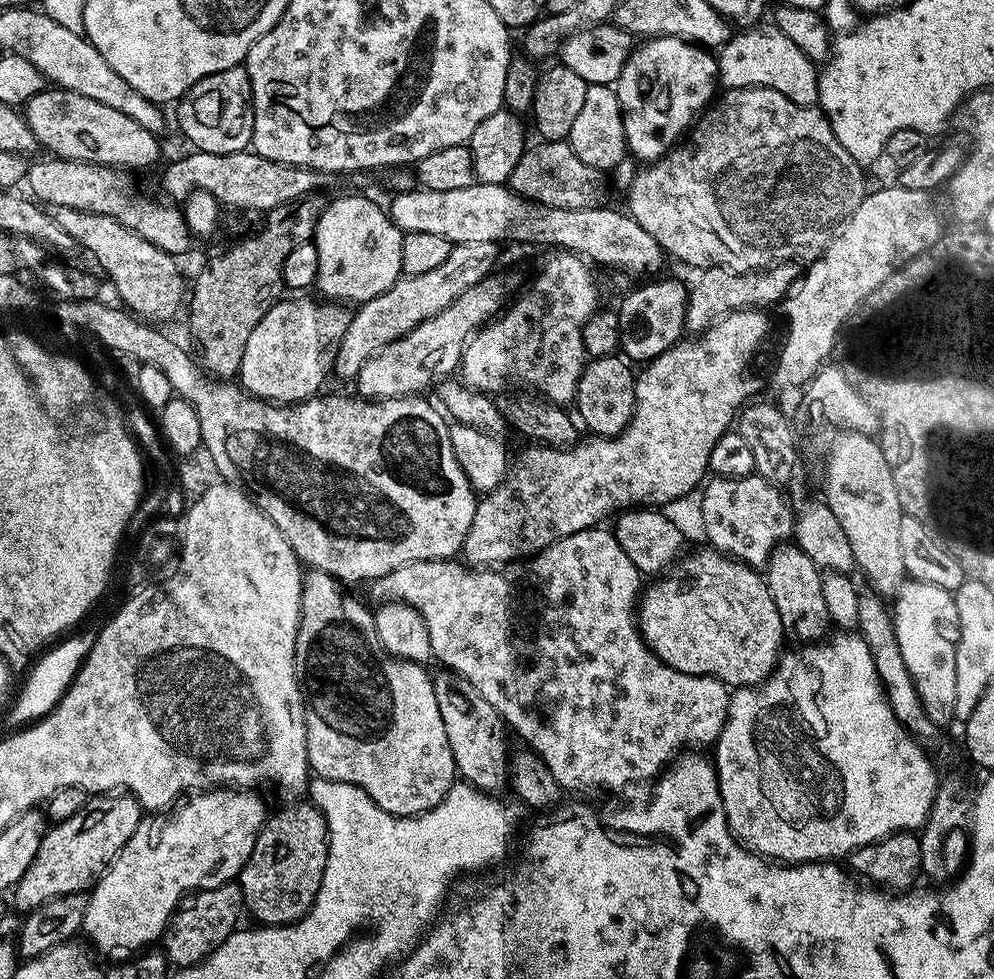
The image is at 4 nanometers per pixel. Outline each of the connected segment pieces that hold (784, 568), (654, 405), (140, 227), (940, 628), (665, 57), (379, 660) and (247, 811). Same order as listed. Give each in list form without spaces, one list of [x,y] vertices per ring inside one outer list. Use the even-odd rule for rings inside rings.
[[[795,542],[779,544],[772,551],[772,557],[768,559],[766,579],[768,589],[770,590],[770,598],[774,598],[774,606],[778,606],[778,618],[782,618],[784,631],[791,639],[793,636],[796,640],[804,640],[800,642],[820,642],[829,635],[828,628],[830,629],[830,621],[828,611],[826,610],[826,598],[822,596],[821,575],[821,569],[817,567],[816,563]]]
[[[742,308],[739,312],[729,312],[727,316],[720,317],[715,324],[705,328],[695,338],[688,338],[692,340],[687,340],[687,338],[681,339],[670,350],[666,350],[660,356],[655,356],[654,359],[647,361],[643,365],[644,373],[641,371],[636,377],[634,414],[630,418],[626,430],[622,430],[616,436],[593,436],[588,434],[571,448],[553,448],[547,444],[537,443],[535,446],[532,446],[534,448],[526,449],[517,460],[515,457],[511,461],[508,475],[504,477],[504,481],[495,490],[485,492],[477,499],[476,509],[474,510],[474,522],[470,522],[470,534],[466,534],[464,539],[462,549],[463,563],[468,566],[504,566],[509,562],[519,562],[527,557],[536,555],[537,552],[542,551],[546,546],[550,546],[556,540],[560,540],[563,536],[569,536],[587,528],[597,527],[601,522],[604,522],[608,515],[611,517],[617,510],[627,509],[629,505],[634,506],[642,503],[648,506],[668,506],[664,504],[670,503],[671,500],[682,499],[687,492],[694,491],[693,493],[695,493],[701,487],[705,477],[709,475],[710,450],[714,450],[718,438],[722,438],[724,433],[733,427],[741,406],[749,398],[752,398],[747,398],[747,396],[754,395],[760,388],[759,378],[752,376],[752,372],[748,367],[751,366],[752,359],[755,358],[756,351],[760,348],[760,343],[768,336],[768,314],[767,311],[759,308]]]
[[[47,158],[33,163],[26,177],[27,191],[43,205],[58,203],[59,206],[77,208],[84,212],[109,215],[122,226],[136,231],[162,250],[179,254],[188,248],[190,233],[183,211],[171,203],[159,204],[156,200],[143,200],[128,193],[128,180],[123,171],[107,164],[89,164],[87,160],[62,160]]]
[[[922,582],[922,586],[926,587],[906,592],[898,589],[895,596],[902,596],[904,602],[891,605],[892,629],[896,632],[902,661],[906,662],[906,670],[910,670],[912,681],[916,683],[924,709],[937,726],[944,726],[954,717],[954,654],[960,633],[958,606],[955,595],[942,586],[930,586],[926,582]]]
[[[653,36],[633,47],[614,87],[620,108],[624,111],[628,152],[644,160],[640,162],[658,160],[713,103],[718,89],[716,56],[691,40],[677,36]]]
[[[315,570],[309,571],[303,581],[300,629],[295,638],[295,666],[304,699],[309,769],[319,779],[358,786],[391,816],[419,816],[430,811],[442,802],[458,780],[458,773],[442,726],[433,677],[427,672],[429,669],[389,656],[376,637],[375,615],[362,605],[347,600],[340,589],[343,588],[341,581]]]
[[[216,786],[181,799],[163,814],[145,815],[134,834],[130,834],[126,846],[122,846],[115,860],[109,864],[108,871],[95,881],[84,911],[83,935],[88,935],[104,952],[116,952],[119,948],[147,949],[163,937],[185,897],[202,888],[216,888],[219,884],[235,881],[238,869],[248,861],[248,855],[254,850],[256,836],[266,819],[264,804],[254,793],[252,790]]]

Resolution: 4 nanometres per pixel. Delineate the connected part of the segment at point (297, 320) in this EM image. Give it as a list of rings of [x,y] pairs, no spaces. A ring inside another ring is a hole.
[[[281,299],[270,310],[266,310],[266,318],[254,326],[250,339],[246,342],[246,354],[242,354],[238,383],[245,392],[267,400],[270,404],[300,404],[310,400],[321,391],[320,388],[333,371],[338,354],[338,346],[342,342],[342,334],[346,334],[346,326],[350,326],[352,312],[340,302],[321,302],[316,300]]]

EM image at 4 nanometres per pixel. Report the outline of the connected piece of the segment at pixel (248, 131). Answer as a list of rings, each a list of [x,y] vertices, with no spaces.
[[[226,66],[222,70],[217,72],[209,72],[206,78],[195,81],[192,87],[185,91],[184,95],[179,97],[178,103],[180,104],[176,108],[176,120],[180,123],[180,132],[186,139],[192,143],[193,149],[209,152],[210,154],[230,154],[231,152],[245,151],[252,143],[252,79],[248,76],[247,67],[244,66]]]

